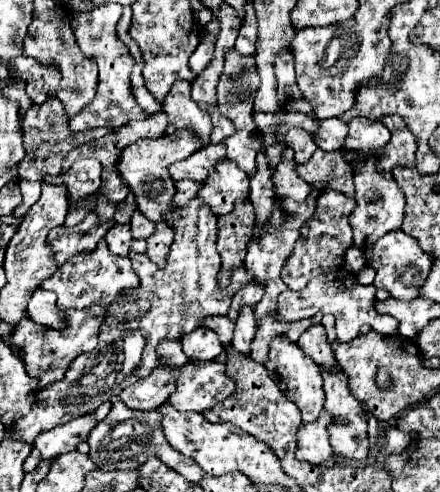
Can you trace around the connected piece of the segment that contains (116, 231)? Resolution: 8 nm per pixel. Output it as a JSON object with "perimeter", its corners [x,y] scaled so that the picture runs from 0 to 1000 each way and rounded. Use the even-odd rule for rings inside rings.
{"perimeter":[[[261,453],[261,457],[243,470],[239,490],[243,490],[243,502],[248,502],[252,514],[284,522],[284,518],[293,514],[293,506],[298,506],[298,490],[302,490],[302,482],[298,482],[298,474],[293,474],[293,457],[270,457],[270,453]]]}

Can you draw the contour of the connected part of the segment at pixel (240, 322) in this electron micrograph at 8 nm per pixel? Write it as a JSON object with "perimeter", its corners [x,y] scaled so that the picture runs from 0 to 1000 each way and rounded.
{"perimeter":[[[552,620],[548,632],[543,632],[543,644],[534,652],[534,677],[530,677],[530,693],[525,701],[548,713],[548,717],[566,717],[566,701],[575,693],[575,681],[580,681],[580,669],[584,669],[584,657],[580,657],[580,644],[575,644],[575,628]]]}

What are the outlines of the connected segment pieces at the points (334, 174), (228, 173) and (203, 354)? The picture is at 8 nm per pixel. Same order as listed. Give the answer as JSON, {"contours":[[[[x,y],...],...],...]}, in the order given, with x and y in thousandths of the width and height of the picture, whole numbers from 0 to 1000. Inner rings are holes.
{"contours":[[[[720,303],[693,335],[675,331],[675,356],[711,376],[720,388],[757,384],[775,388],[789,400],[802,400],[802,343],[780,327],[775,307],[739,311]]],[[[502,323],[489,352],[461,368],[452,400],[480,421],[484,437],[516,437],[530,429],[539,400],[561,400],[566,356],[525,323]]],[[[475,669],[439,673],[434,681],[420,681],[411,697],[416,697],[416,717],[430,730],[489,730],[507,713],[502,693],[493,689],[489,677],[475,677]]]]}

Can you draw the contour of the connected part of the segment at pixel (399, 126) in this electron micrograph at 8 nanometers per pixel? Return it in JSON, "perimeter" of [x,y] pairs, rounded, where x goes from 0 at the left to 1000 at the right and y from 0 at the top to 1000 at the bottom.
{"perimeter":[[[902,234],[870,238],[866,250],[889,266],[889,291],[870,303],[857,323],[857,339],[866,352],[889,352],[893,339],[943,339],[943,307],[948,307],[948,278],[925,262],[920,246]]]}

